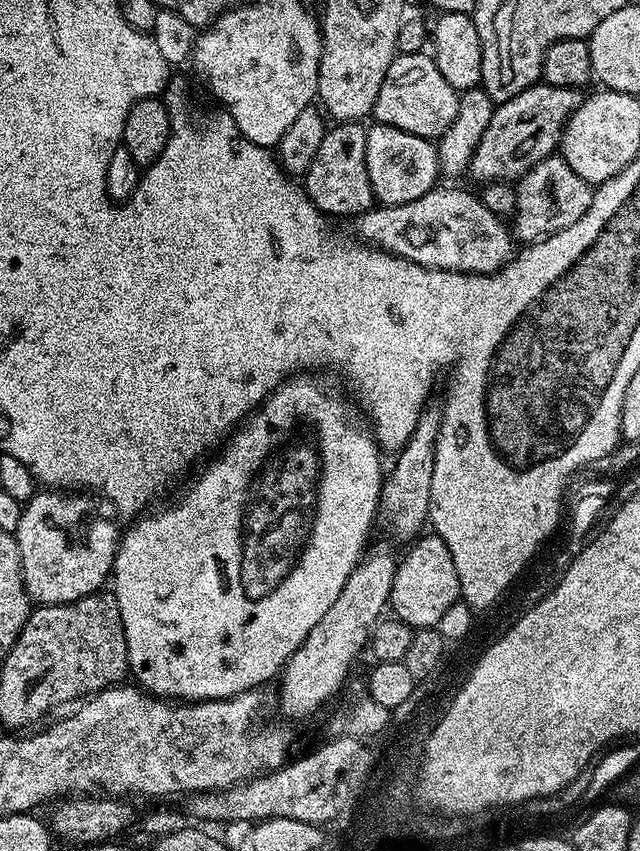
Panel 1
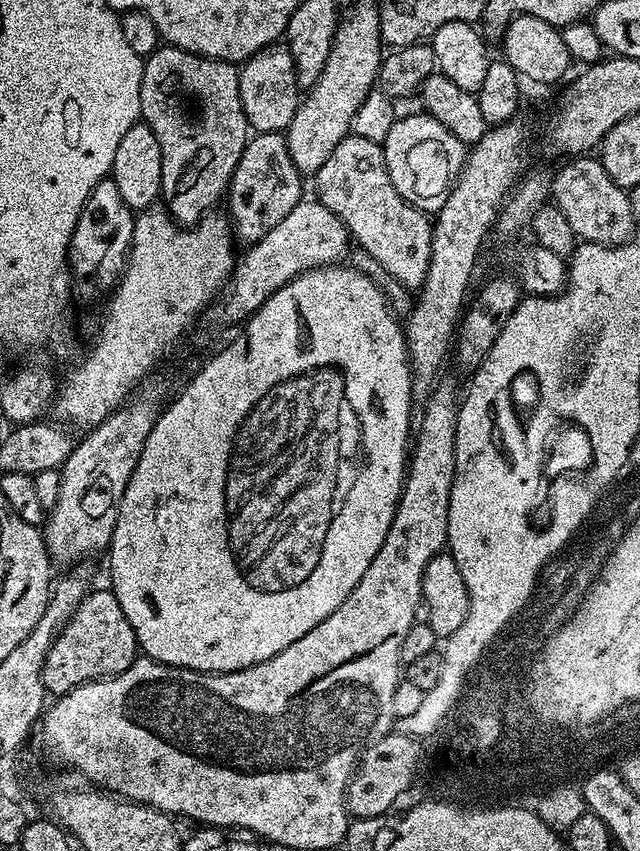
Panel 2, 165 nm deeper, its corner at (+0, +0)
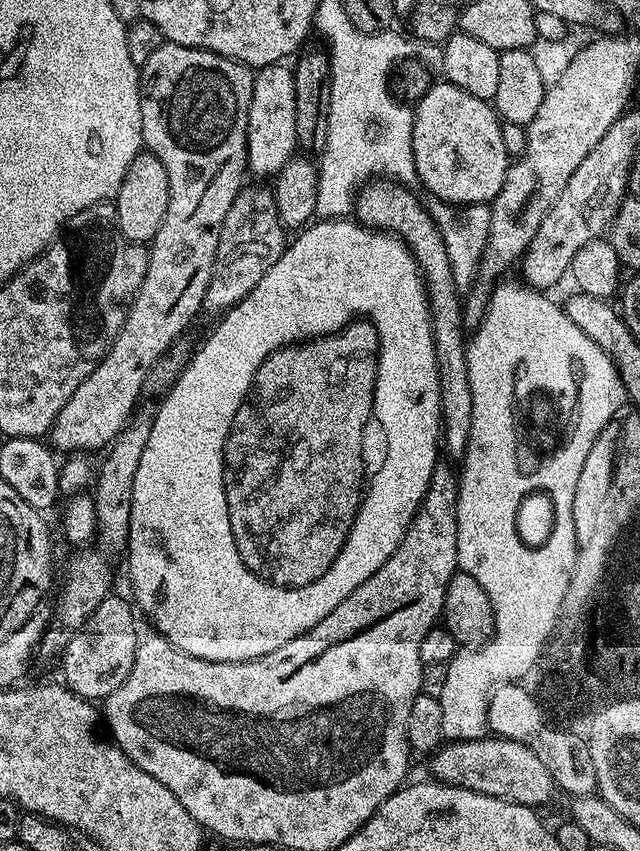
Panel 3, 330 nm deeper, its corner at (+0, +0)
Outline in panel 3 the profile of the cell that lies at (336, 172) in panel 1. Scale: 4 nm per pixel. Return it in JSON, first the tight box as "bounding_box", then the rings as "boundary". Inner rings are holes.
{"bounding_box":[354,178,474,462],"boundary":[[[373,178],[356,193],[354,216],[365,228],[387,232],[399,236],[407,244],[416,265],[420,267],[420,275],[424,278],[424,286],[428,293],[428,310],[432,314],[432,337],[434,338],[434,354],[438,366],[438,390],[440,391],[440,419],[442,421],[442,448],[453,456],[456,462],[463,461],[464,451],[470,438],[470,414],[474,414],[474,398],[470,398],[470,374],[468,373],[468,349],[466,338],[462,332],[466,330],[462,296],[457,291],[454,274],[451,273],[450,258],[446,255],[446,242],[442,242],[442,234],[433,222],[427,207],[412,193],[411,187],[398,184],[387,178]]]}

